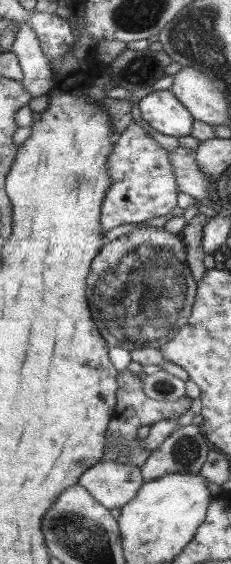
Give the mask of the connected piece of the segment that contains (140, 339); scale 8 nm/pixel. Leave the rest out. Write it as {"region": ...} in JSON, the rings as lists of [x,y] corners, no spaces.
{"region":[[[140,227],[120,238],[105,242],[102,250],[91,260],[87,276],[87,304],[92,320],[110,348],[138,350],[159,348],[178,334],[191,315],[196,284],[192,280],[191,267],[184,262],[184,246],[179,234],[168,233],[164,228]]]}

